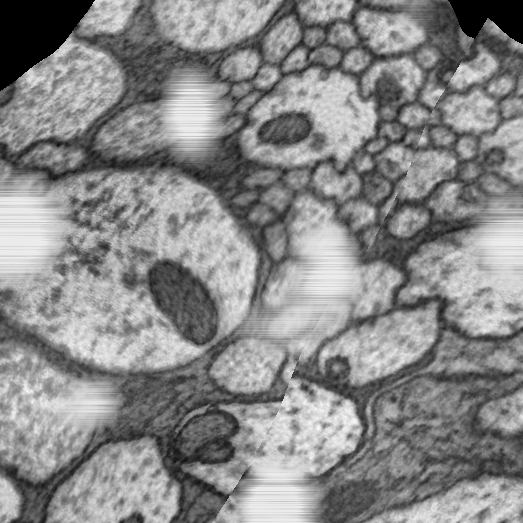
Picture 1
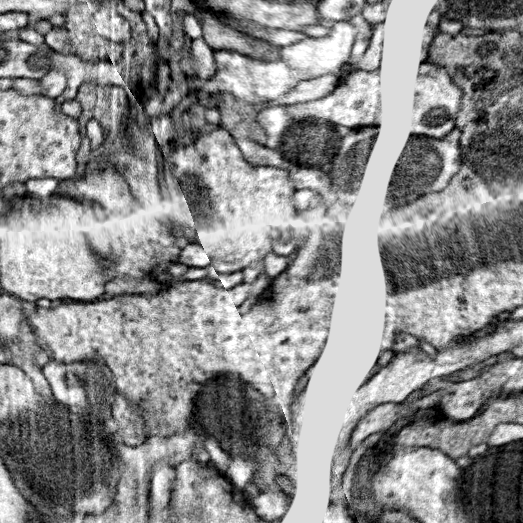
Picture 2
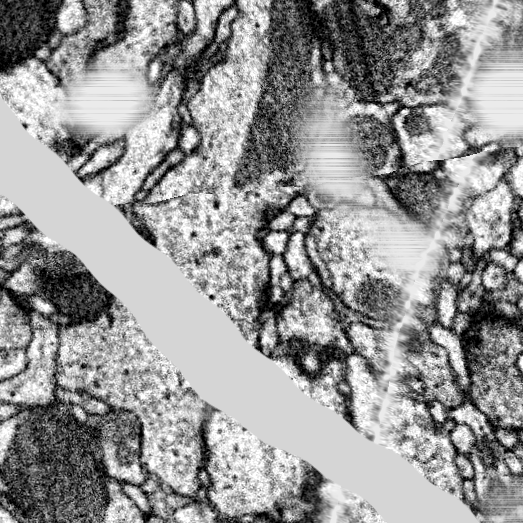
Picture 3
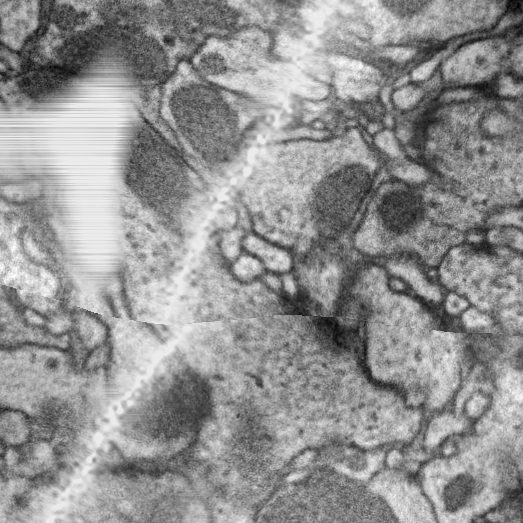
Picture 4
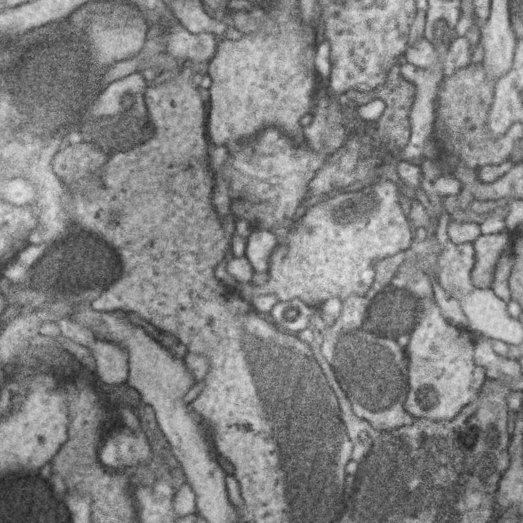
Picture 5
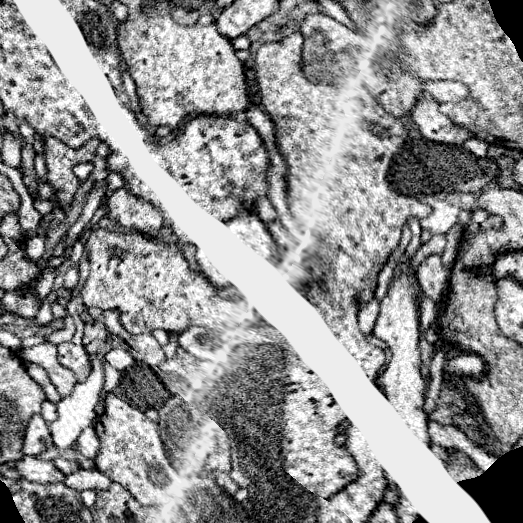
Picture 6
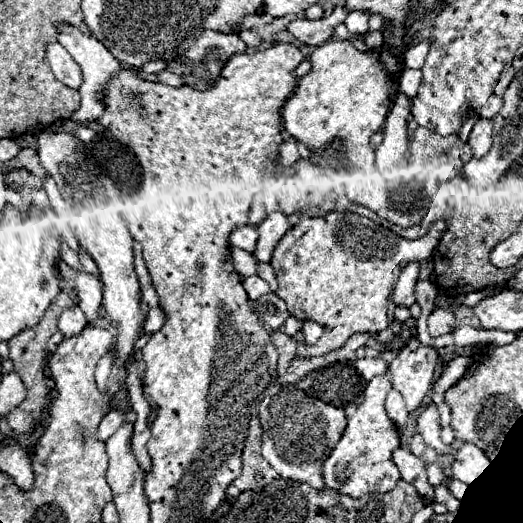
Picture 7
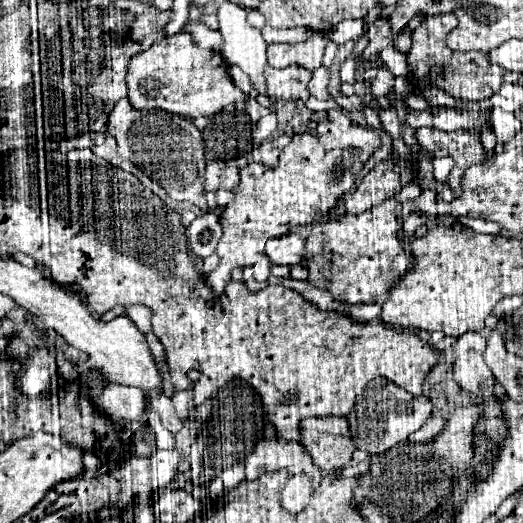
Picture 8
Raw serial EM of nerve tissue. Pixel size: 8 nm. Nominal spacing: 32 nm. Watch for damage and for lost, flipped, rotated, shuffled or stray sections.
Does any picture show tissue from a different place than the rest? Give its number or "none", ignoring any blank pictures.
1

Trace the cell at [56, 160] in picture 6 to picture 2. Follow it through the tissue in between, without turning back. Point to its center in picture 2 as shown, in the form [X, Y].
[130, 145]

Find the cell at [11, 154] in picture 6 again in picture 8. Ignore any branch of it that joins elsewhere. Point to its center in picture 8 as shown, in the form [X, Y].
[505, 125]

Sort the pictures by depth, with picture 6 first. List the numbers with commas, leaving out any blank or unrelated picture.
6, 8, 5, 2, 3, 7, 4

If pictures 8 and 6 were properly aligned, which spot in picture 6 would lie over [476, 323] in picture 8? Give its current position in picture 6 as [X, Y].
[210, 33]

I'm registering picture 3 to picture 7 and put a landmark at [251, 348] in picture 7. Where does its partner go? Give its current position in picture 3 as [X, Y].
[281, 159]

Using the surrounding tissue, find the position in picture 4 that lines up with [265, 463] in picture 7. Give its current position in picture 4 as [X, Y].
[156, 102]

